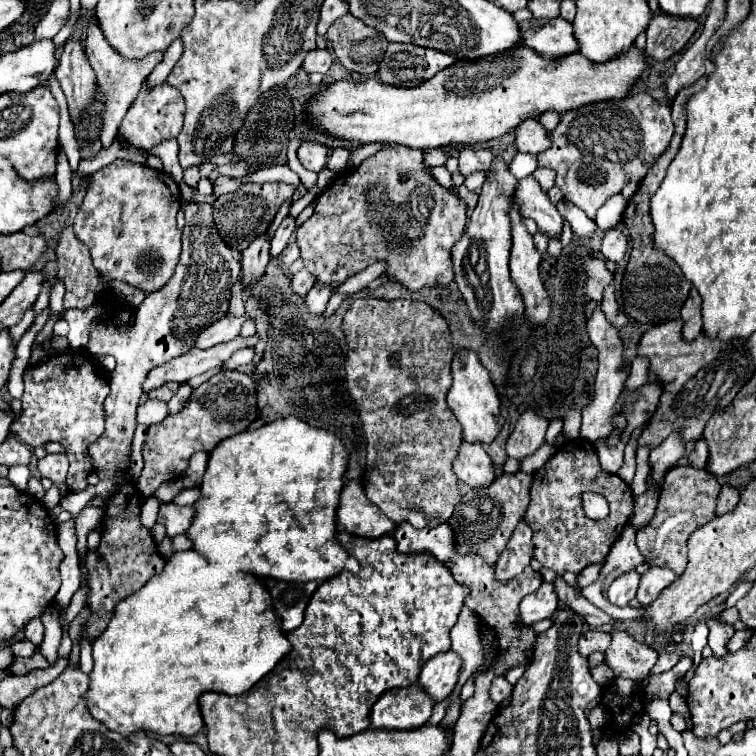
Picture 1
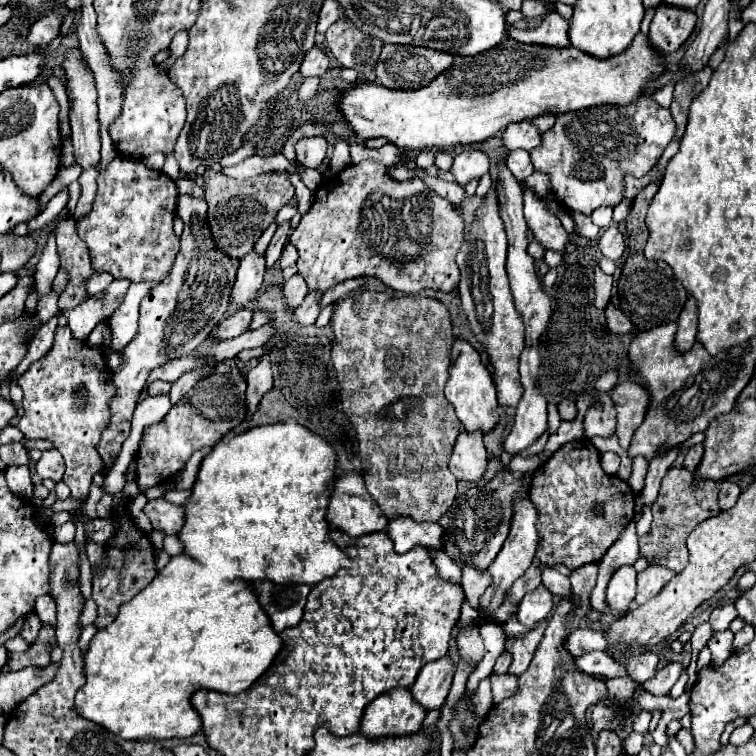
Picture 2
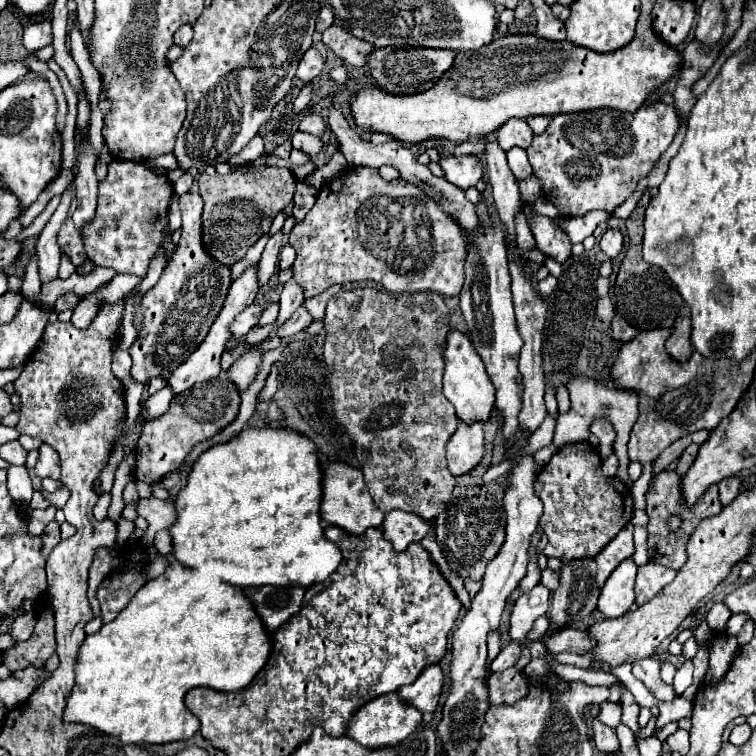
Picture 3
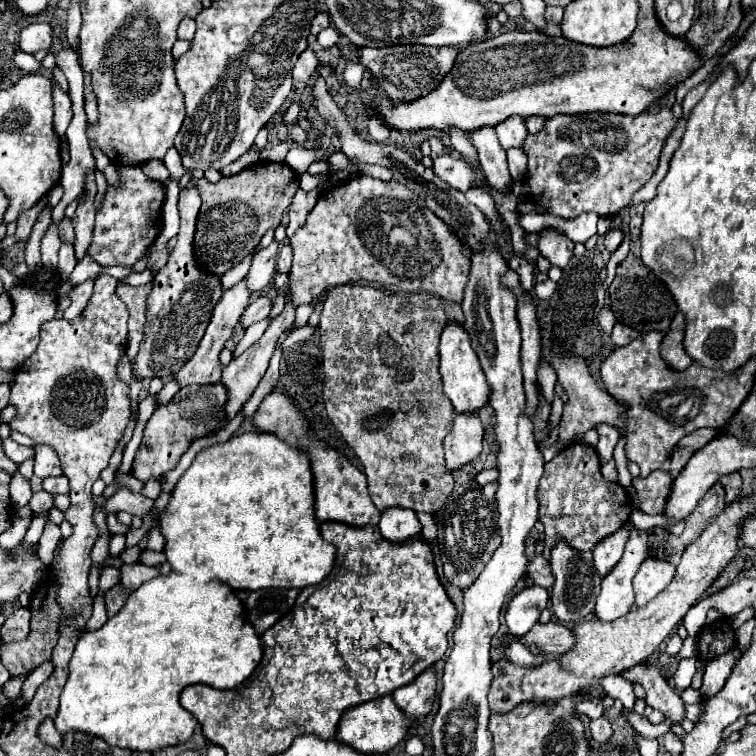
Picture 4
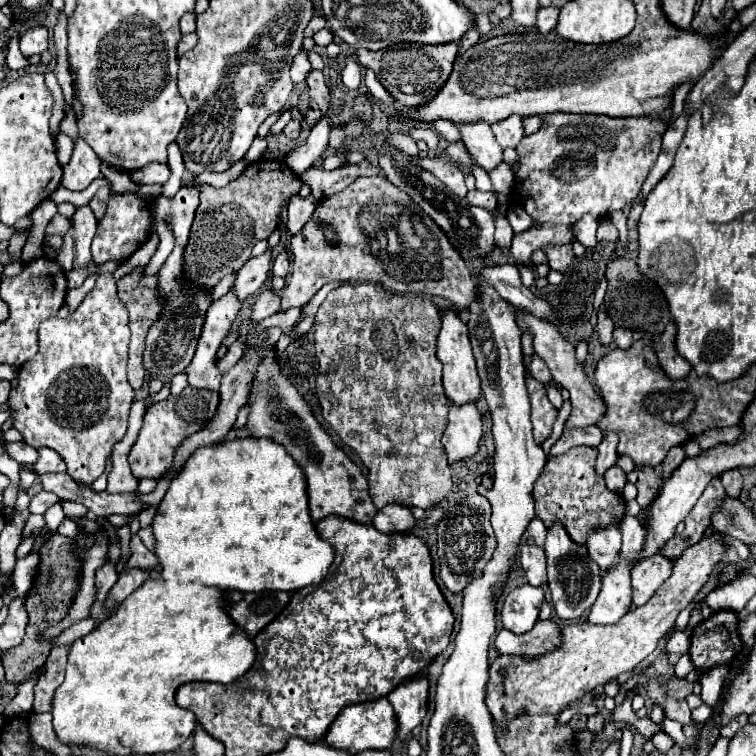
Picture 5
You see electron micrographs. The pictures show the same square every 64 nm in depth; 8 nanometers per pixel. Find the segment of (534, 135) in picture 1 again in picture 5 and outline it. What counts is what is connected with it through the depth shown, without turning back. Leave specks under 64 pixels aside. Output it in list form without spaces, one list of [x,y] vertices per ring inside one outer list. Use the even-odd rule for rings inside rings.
[[[510,116],[508,120],[500,120],[500,122],[492,124],[492,132],[494,132],[494,136],[502,148],[514,148],[524,136],[522,118]]]

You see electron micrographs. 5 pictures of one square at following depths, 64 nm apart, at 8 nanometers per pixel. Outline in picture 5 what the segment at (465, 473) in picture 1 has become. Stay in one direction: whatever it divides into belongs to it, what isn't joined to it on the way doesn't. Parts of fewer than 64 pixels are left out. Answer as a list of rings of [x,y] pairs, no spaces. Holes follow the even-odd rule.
[[[450,404],[448,426],[442,436],[448,462],[452,464],[476,454],[480,438],[482,438],[482,418],[476,404],[464,406]]]

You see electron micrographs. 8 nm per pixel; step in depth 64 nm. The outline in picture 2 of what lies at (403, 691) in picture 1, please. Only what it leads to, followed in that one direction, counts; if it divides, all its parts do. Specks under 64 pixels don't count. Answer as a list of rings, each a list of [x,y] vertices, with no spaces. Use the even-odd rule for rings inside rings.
[[[396,688],[364,708],[360,734],[366,738],[416,734],[422,726],[426,710],[410,696],[408,688]]]

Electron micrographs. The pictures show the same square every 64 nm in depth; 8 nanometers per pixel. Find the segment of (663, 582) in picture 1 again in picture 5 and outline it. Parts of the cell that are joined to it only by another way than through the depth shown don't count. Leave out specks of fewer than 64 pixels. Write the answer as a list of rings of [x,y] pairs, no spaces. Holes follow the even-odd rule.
[[[650,556],[640,560],[632,568],[632,604],[642,606],[658,590],[658,586],[672,574],[672,562],[662,556]]]

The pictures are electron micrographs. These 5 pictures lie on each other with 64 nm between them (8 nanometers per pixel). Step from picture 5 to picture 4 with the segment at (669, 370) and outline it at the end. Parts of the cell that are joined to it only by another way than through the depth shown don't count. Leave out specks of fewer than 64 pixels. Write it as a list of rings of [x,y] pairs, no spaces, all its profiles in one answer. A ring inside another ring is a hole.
[[[676,314],[672,318],[670,330],[664,334],[664,340],[660,344],[660,356],[674,372],[684,372],[692,364],[690,356],[682,348],[682,338],[684,338],[684,318],[682,314]]]

